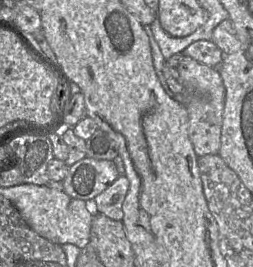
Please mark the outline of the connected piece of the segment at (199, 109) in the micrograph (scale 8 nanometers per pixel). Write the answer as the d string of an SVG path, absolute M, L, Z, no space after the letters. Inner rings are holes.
M182 56L177 67L182 93L174 99L184 105L189 116L189 138L198 157L219 153L221 129L225 105L225 87L217 68L211 68L196 60Z

